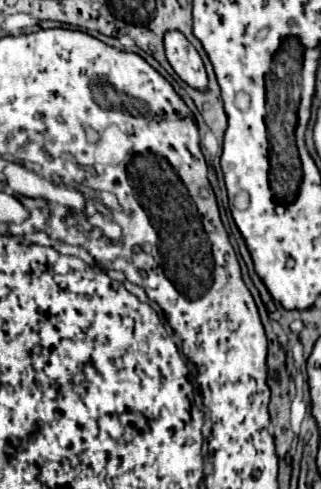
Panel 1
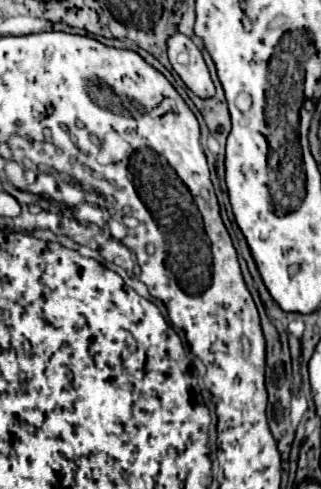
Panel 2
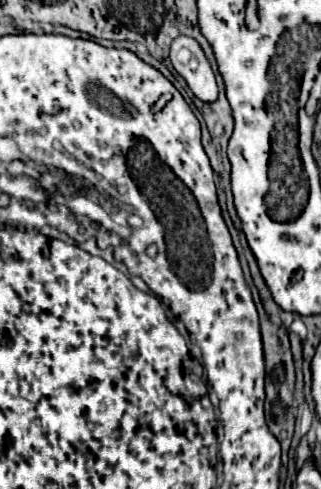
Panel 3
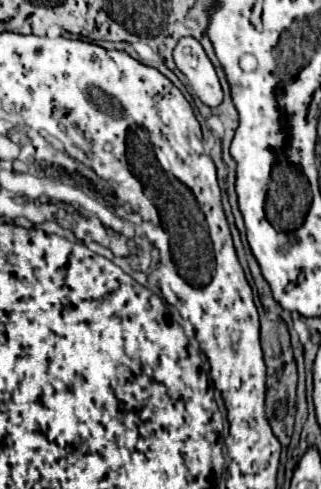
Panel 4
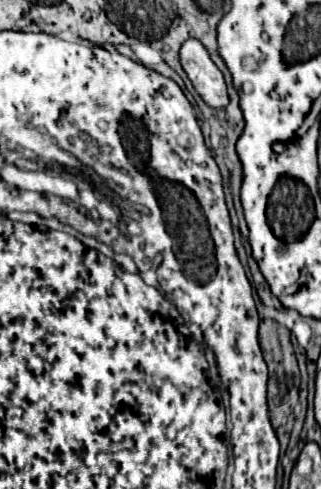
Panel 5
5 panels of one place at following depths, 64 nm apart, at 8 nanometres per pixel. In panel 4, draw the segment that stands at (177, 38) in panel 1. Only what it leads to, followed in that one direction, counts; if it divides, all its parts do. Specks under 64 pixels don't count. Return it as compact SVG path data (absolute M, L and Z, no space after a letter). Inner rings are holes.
M180 38L174 52L178 70L188 78L190 88L206 106L218 106L222 102L222 88L212 62L196 38Z

